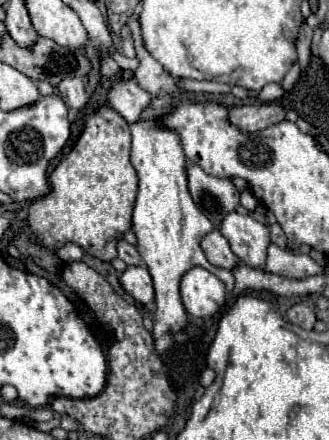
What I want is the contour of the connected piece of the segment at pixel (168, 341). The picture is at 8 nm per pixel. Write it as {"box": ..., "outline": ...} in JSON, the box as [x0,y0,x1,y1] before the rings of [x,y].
{"box":[128,18,234,356],"outline":[[[138,18],[128,22],[128,28],[134,38],[136,46],[136,58],[140,66],[134,70],[134,78],[144,88],[152,100],[144,108],[142,116],[138,122],[130,124],[132,130],[132,154],[130,162],[134,164],[140,184],[138,184],[138,196],[136,196],[136,206],[134,206],[134,216],[132,216],[132,230],[136,234],[136,248],[150,270],[152,282],[154,282],[154,292],[156,292],[156,310],[154,310],[154,328],[152,328],[152,338],[154,338],[154,348],[162,356],[166,354],[172,344],[174,336],[188,326],[188,314],[182,304],[180,296],[180,280],[182,276],[194,268],[202,266],[206,270],[214,270],[214,274],[230,288],[234,288],[234,274],[226,268],[216,268],[212,266],[204,250],[200,248],[200,240],[212,232],[210,220],[196,208],[190,192],[188,192],[188,176],[186,176],[186,156],[180,144],[180,136],[176,130],[166,128],[160,120],[174,110],[172,106],[172,94],[178,88],[178,78],[168,74],[144,48],[142,34],[140,34],[140,22]]]}

